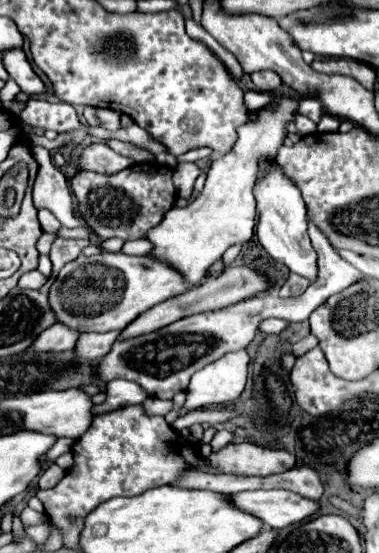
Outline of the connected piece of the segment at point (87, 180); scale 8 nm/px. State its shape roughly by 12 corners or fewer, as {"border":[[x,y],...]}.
{"border":[[172,169],[82,171],[72,191],[102,239],[146,237],[176,201]]}

